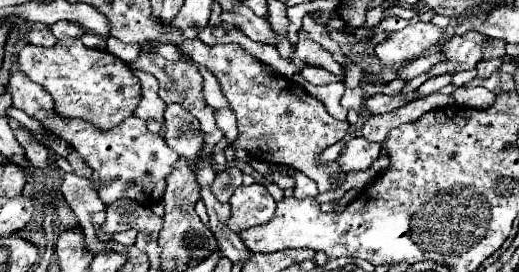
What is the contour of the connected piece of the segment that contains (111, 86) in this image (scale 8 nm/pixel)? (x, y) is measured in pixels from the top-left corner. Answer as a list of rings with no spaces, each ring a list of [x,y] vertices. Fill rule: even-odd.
[[[63,38],[51,48],[27,44],[19,52],[19,70],[51,94],[57,114],[83,118],[105,130],[133,116],[133,110],[141,102],[141,82],[133,70],[113,54],[87,48],[77,38]]]

